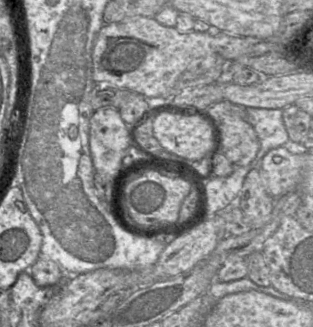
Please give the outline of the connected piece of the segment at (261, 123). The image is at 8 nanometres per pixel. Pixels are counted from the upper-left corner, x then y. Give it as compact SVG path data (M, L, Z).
M246 108L246 121L254 128L260 143L260 148L252 162L258 164L269 150L283 146L289 140L282 110Z

